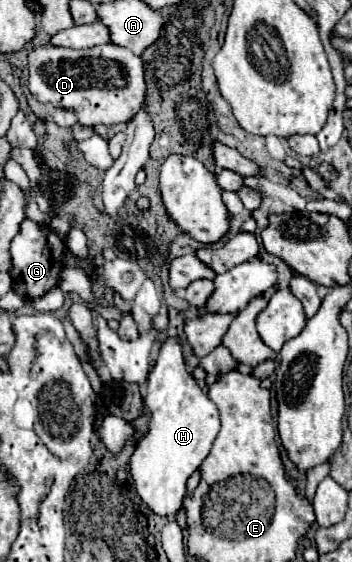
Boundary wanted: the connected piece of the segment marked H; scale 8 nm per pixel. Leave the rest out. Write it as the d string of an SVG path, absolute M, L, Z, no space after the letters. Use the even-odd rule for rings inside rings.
M165 338L161 342L155 366L147 376L147 394L143 400L151 414L151 424L131 456L131 478L141 500L155 514L171 516L183 506L187 478L207 458L219 432L217 406L187 370L179 338Z

